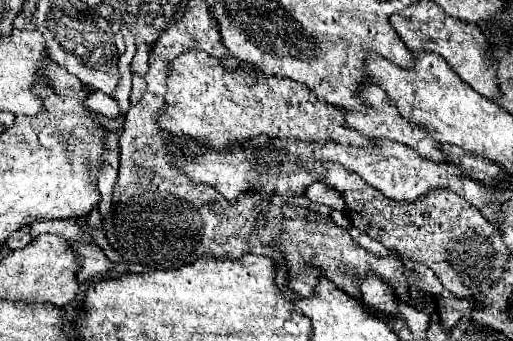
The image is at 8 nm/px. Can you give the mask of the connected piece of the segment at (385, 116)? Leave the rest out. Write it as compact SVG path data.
M367 82L367 84L363 86L363 90L361 90L361 96L363 96L363 102L369 106L369 110L367 110L365 114L361 114L361 112L347 112L347 114L345 114L345 120L347 120L345 124L347 124L347 126L355 128L357 132L361 132L361 134L367 136L367 138L375 138L375 140L377 140L377 138L387 138L387 140L393 140L393 142L401 142L401 144L405 144L405 146L417 150L421 156L433 158L435 162L449 162L449 152L441 150L441 148L439 148L441 144L437 144L435 138L433 138L429 132L423 130L423 126L415 126L413 122L409 122L407 118L403 118L403 116L399 114L397 106L391 104L391 98L387 96L387 92L385 92L381 86Z

